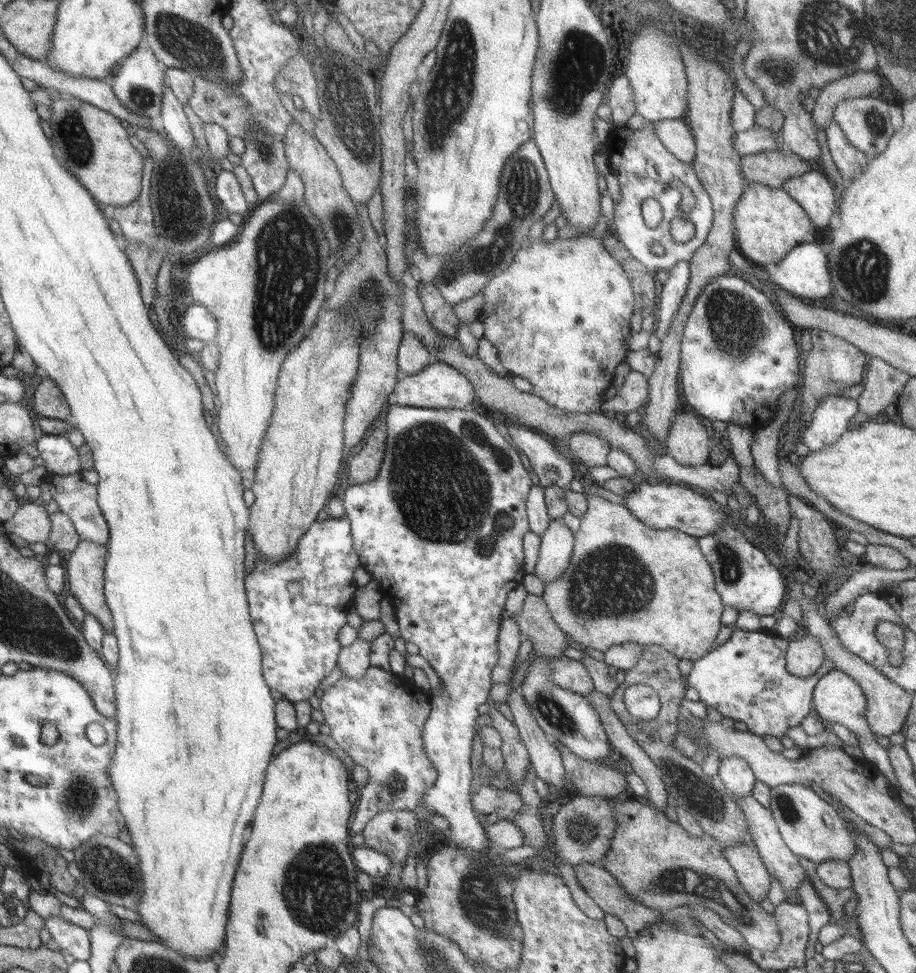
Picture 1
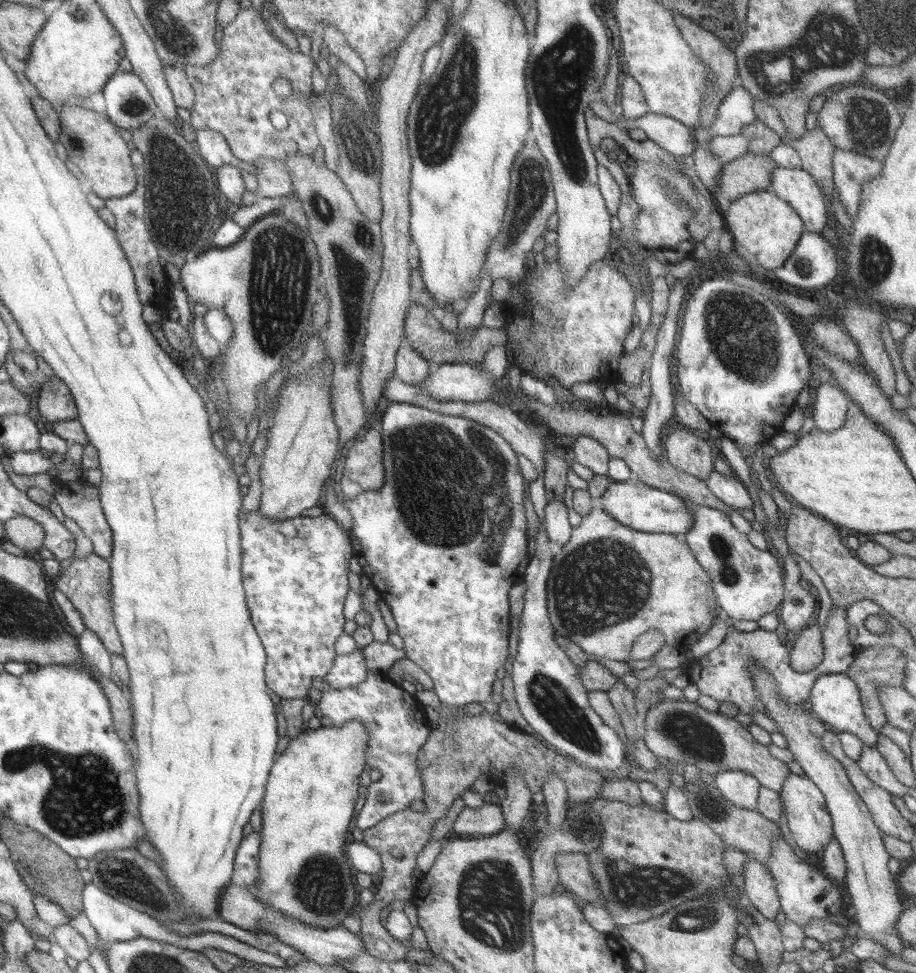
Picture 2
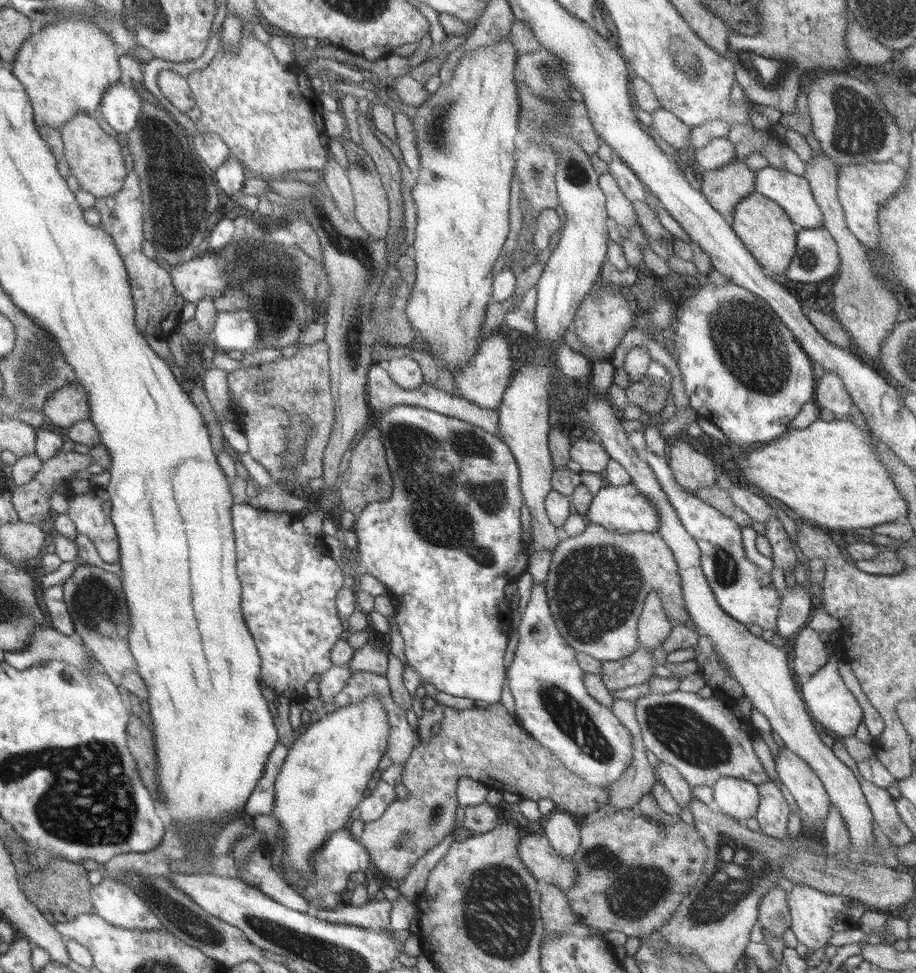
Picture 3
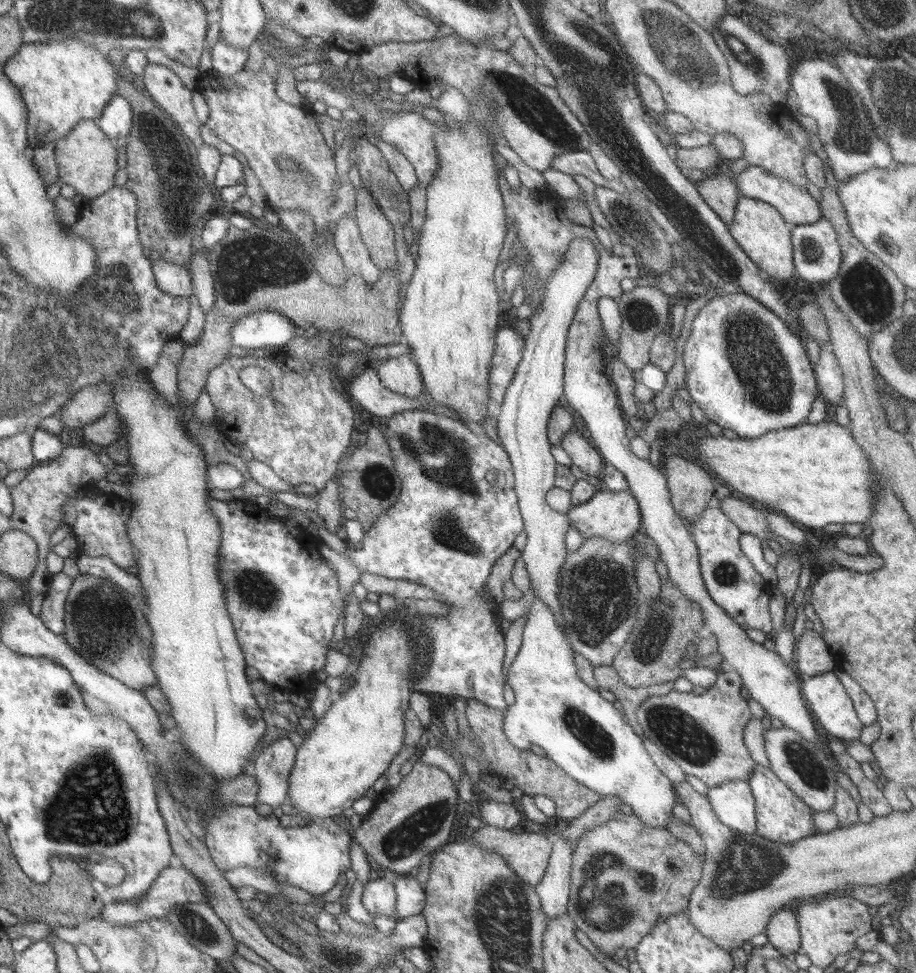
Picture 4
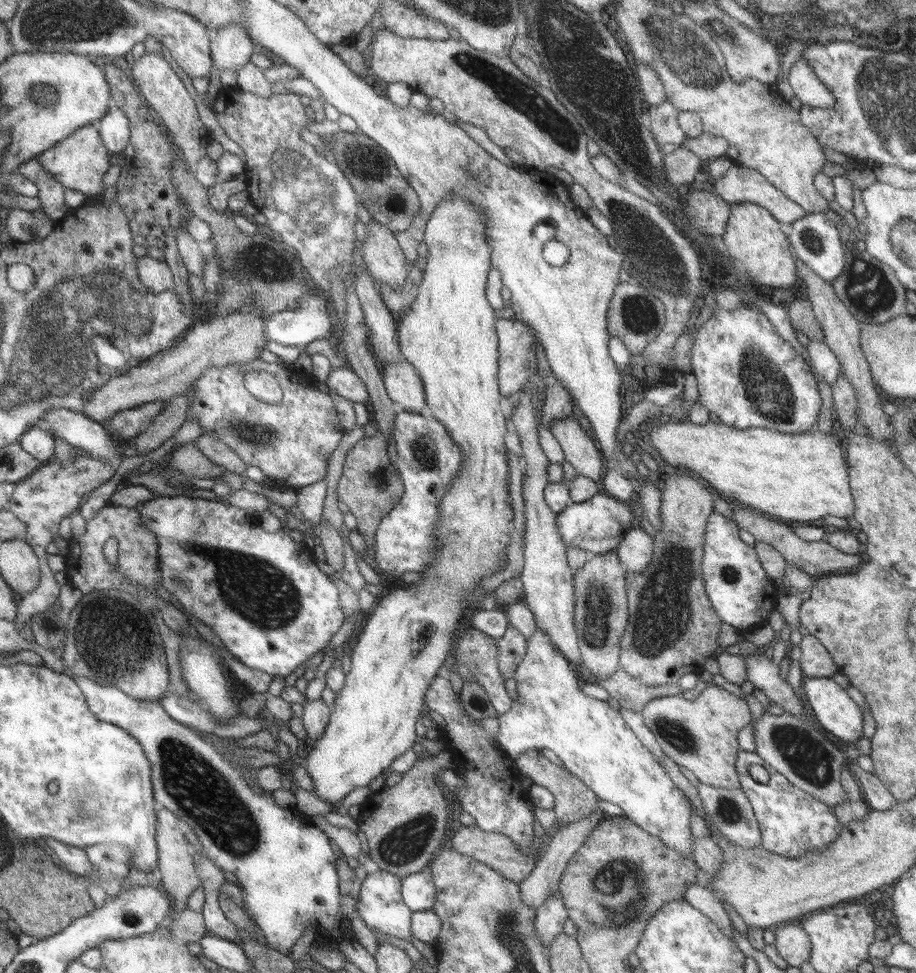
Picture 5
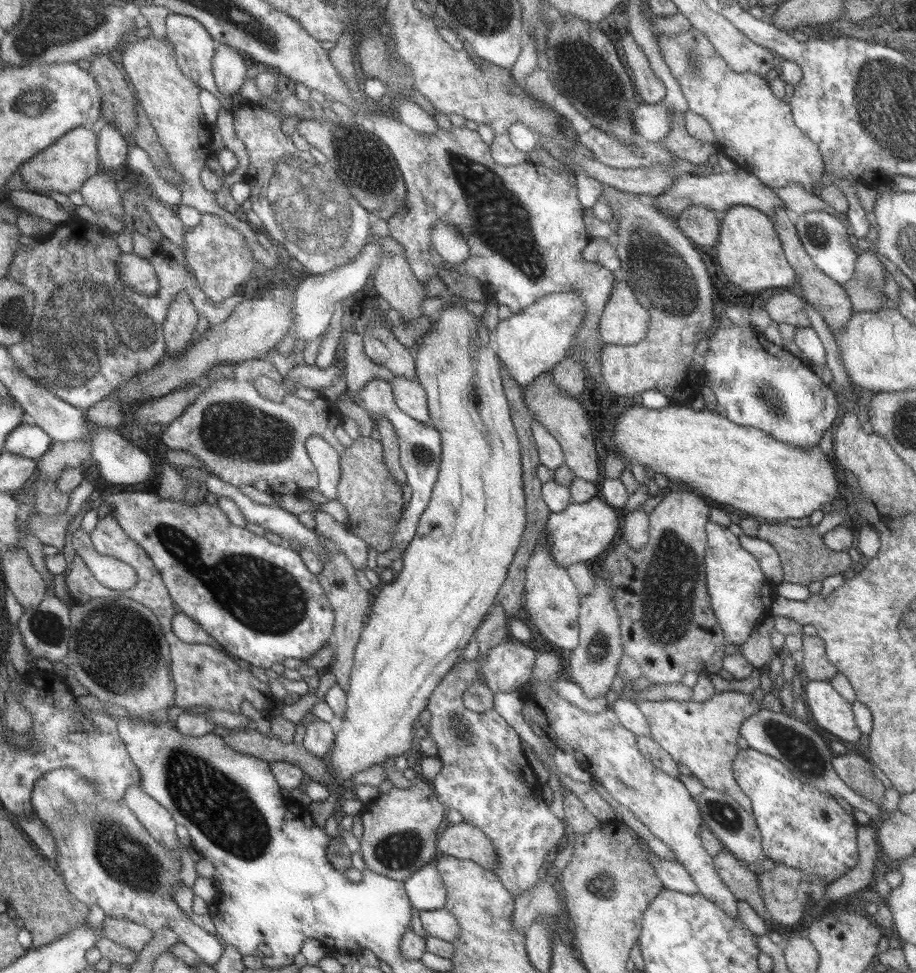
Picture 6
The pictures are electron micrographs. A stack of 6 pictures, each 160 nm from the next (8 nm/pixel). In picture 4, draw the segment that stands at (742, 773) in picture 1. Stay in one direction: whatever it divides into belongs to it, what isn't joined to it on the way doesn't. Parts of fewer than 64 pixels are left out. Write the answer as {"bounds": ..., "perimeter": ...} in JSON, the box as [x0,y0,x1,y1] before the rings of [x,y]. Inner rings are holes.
{"bounds":[705,781,757,835],"perimeter":[[[726,781],[705,795],[722,824],[740,835],[757,833],[755,798],[747,781]]]}

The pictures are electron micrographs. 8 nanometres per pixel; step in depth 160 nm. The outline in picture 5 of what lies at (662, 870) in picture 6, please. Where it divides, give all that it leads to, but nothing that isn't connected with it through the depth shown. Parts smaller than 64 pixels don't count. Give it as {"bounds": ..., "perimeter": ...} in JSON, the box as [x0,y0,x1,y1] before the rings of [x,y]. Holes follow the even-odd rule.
{"bounds":[683,883,733,940],"perimeter":[[[692,883],[684,891],[683,898],[686,899],[694,908],[697,908],[709,916],[721,929],[723,933],[733,940],[733,927],[726,909],[723,904],[706,887],[698,883]]]}

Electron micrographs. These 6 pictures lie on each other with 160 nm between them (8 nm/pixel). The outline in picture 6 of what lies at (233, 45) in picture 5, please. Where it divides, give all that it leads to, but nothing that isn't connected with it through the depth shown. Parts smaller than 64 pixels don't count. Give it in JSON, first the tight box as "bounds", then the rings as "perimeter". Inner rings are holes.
{"bounds":[213,43,249,97],"perimeter":[[[216,43],[217,54],[213,60],[218,91],[224,97],[232,97],[240,91],[247,78],[249,59],[239,50],[227,44]]]}

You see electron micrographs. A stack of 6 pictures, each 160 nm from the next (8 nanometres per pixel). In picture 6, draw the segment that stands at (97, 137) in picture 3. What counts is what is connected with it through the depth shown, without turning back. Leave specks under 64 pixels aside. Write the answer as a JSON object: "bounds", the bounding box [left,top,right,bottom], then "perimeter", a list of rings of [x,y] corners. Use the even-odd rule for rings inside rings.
{"bounds":[20,127,101,193],"perimeter":[[[78,127],[62,136],[52,147],[35,155],[33,159],[22,163],[20,174],[22,180],[30,191],[35,193],[42,192],[78,192],[85,180],[94,176],[101,167],[101,160],[98,160],[96,152],[96,134],[95,128]]]}

